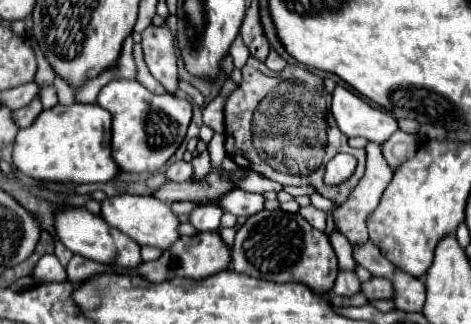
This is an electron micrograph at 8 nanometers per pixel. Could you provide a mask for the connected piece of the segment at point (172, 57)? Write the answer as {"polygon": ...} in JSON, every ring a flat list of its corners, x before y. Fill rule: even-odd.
{"polygon":[[163,23,161,27,149,25,143,31,143,55,149,71,155,75,155,79,169,91,175,91,177,83,177,55,175,55,175,35]]}

